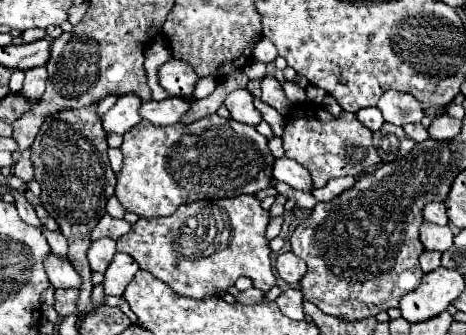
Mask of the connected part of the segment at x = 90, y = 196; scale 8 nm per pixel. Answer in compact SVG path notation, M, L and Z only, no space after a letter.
M97 104L81 110L65 110L53 118L47 118L33 142L31 160L35 164L35 178L41 184L43 208L53 216L61 228L61 234L69 242L67 258L79 272L81 290L77 300L77 312L91 312L91 268L87 262L87 248L91 244L89 234L105 214L107 200L115 194L115 174L107 158L107 136L101 130L101 118L95 114Z

